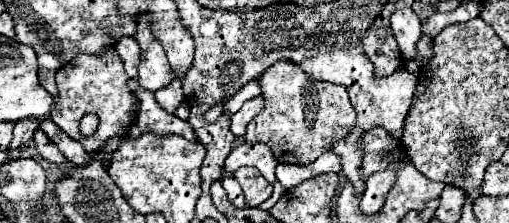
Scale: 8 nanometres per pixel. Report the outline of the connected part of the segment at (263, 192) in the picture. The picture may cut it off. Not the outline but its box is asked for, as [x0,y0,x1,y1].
[233,167,273,207]

